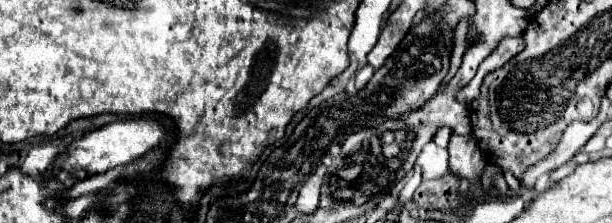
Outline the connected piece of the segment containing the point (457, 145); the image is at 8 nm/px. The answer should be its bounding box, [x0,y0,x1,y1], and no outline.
[448,134,486,180]

